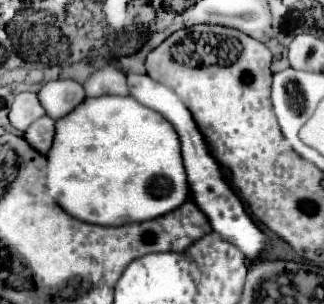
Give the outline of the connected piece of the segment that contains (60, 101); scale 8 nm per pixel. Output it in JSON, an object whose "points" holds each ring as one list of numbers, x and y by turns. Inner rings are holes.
{"points":[[70,79,48,81,38,91,38,101,44,107,46,115,52,119,60,119,66,113,70,113,84,97,86,95,84,95,82,85]]}

